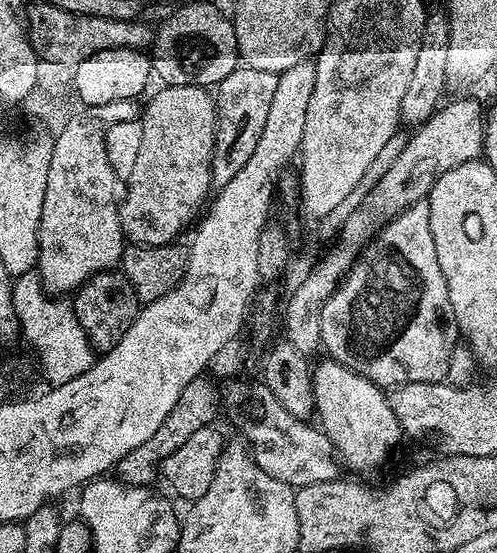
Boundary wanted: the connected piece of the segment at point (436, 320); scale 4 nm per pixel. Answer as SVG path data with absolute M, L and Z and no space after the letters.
M429 203L413 204L406 208L399 216L387 220L380 228L377 235L362 250L361 256L354 261L354 267L346 273L338 289L324 302L322 307L322 321L320 322L320 334L322 335L321 347L326 348L325 355L354 372L359 372L364 378L368 378L379 386L397 386L399 384L411 384L412 382L432 382L433 384L445 381L446 371L449 366L449 358L452 349L451 342L446 341L446 332L442 329L442 311L448 308L448 286L445 285L444 275L436 260L436 247L432 238L431 223L429 221Z

